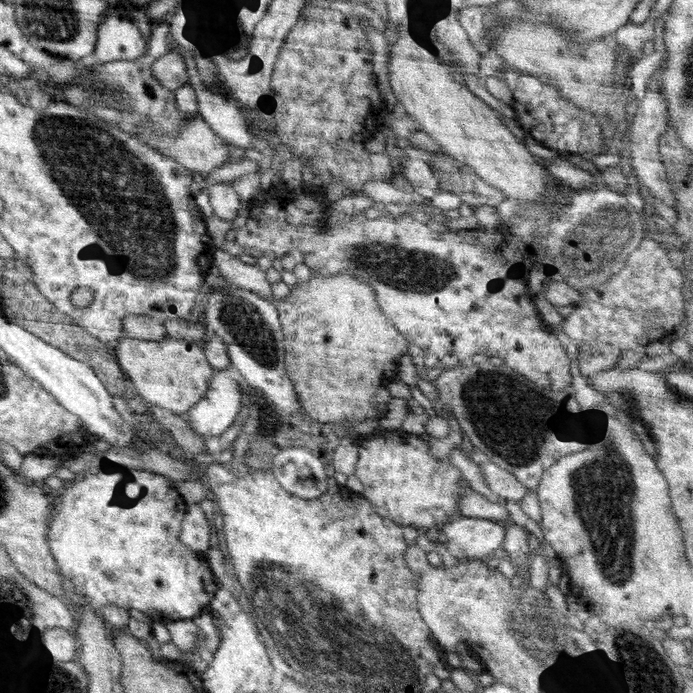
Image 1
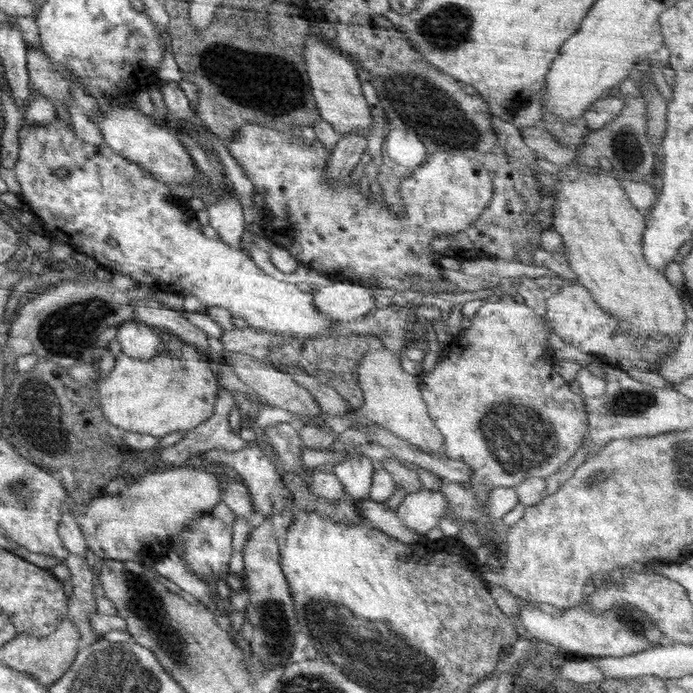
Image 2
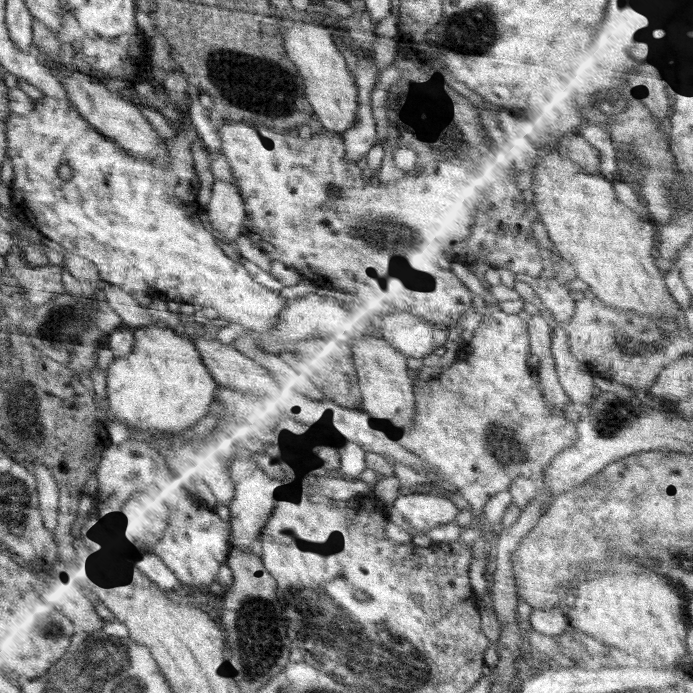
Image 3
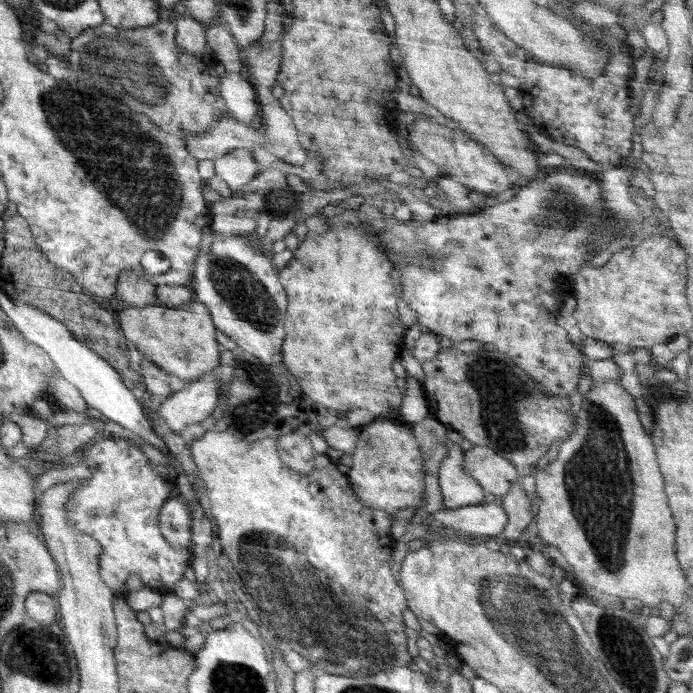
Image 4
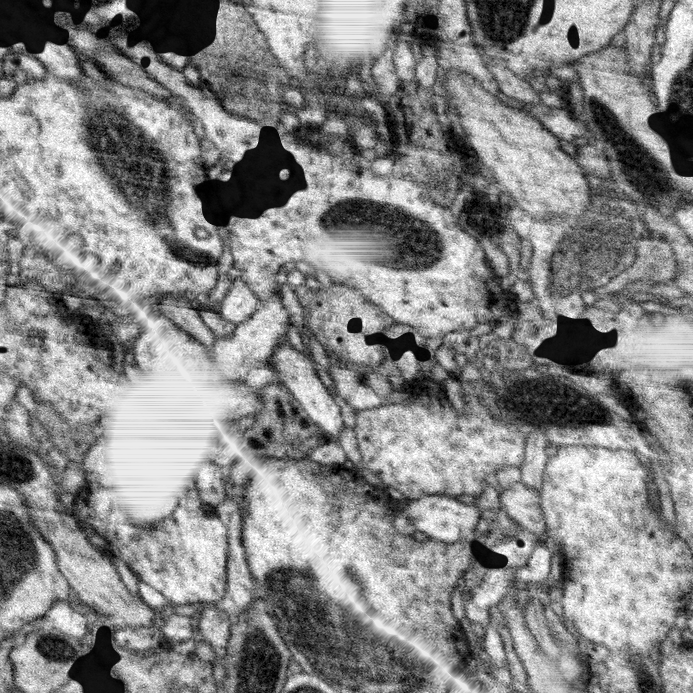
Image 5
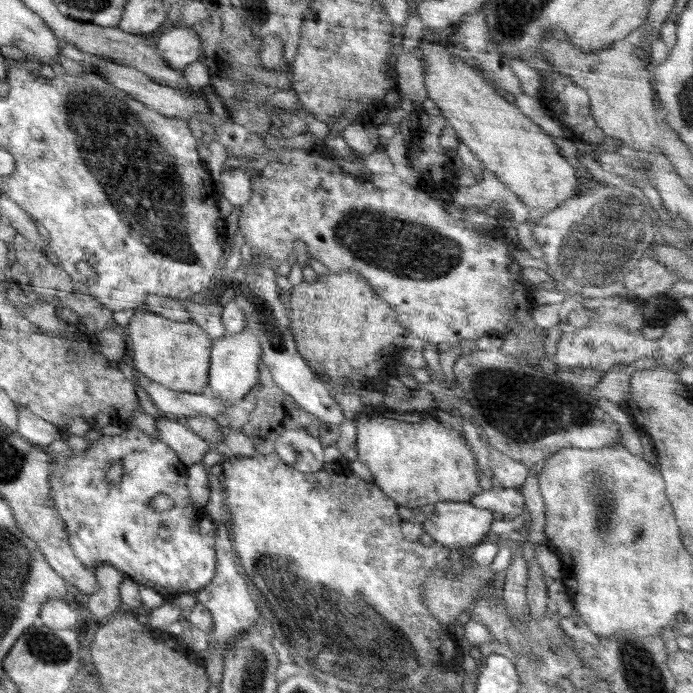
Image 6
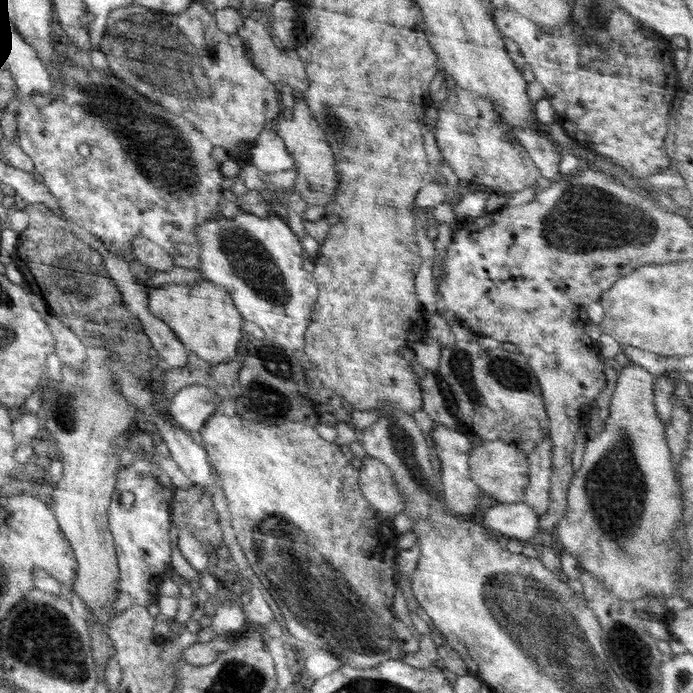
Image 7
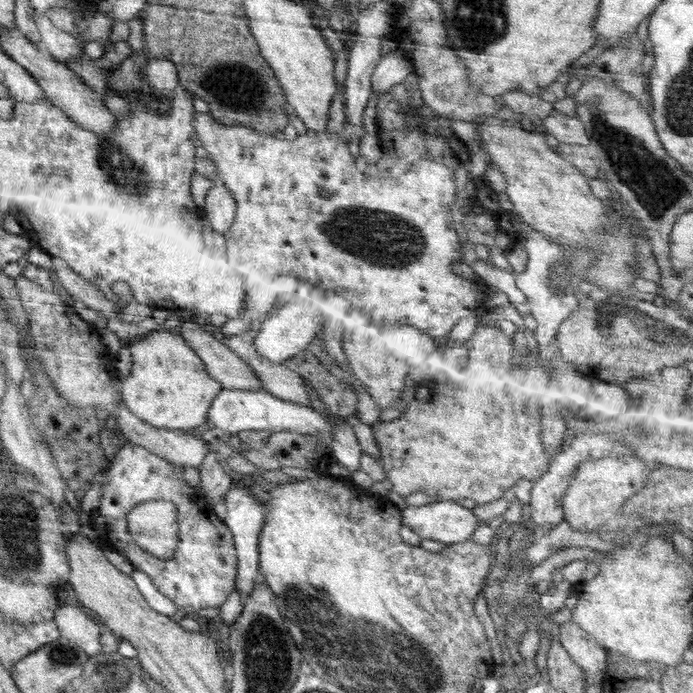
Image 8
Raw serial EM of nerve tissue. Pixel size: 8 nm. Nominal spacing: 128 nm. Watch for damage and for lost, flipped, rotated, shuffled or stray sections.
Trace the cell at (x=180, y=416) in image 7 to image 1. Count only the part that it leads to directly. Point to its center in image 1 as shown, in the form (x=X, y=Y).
(x=210, y=418)

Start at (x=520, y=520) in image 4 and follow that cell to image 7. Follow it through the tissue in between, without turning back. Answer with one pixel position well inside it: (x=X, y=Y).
(x=537, y=495)

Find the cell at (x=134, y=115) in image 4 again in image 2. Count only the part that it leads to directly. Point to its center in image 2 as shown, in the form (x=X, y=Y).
(x=120, y=215)

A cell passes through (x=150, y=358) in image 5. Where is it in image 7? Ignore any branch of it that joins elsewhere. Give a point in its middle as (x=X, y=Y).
(x=203, y=315)

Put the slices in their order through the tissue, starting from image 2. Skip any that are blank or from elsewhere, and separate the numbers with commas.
2, 3, 8, 5, 6, 1, 4, 7

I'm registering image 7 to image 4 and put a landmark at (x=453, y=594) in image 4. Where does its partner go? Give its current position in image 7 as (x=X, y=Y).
(x=466, y=594)

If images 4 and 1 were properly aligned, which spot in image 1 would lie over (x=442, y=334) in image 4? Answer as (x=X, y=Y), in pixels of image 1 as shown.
(x=438, y=349)

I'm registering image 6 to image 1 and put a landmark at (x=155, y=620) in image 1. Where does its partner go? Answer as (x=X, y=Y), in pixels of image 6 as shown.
(x=147, y=591)

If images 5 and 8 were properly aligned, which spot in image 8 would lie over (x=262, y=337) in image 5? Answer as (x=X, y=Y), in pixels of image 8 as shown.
(x=269, y=350)

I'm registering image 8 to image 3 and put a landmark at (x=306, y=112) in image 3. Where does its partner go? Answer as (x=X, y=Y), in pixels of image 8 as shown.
(x=296, y=114)

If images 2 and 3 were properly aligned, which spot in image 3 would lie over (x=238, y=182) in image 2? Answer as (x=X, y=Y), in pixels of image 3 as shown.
(x=237, y=185)

